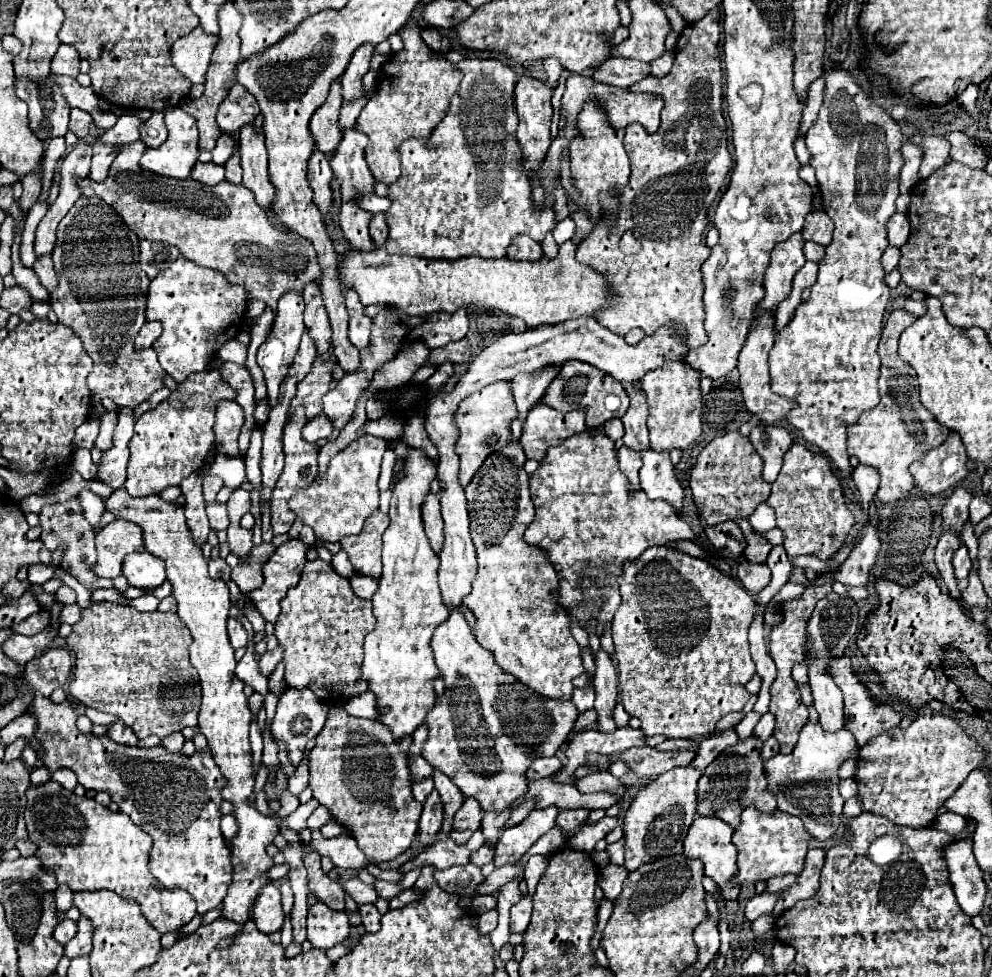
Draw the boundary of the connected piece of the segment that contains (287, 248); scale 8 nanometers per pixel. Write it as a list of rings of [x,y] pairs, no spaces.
[[[141,139],[131,145],[121,145],[109,177],[103,183],[89,179],[79,181],[81,193],[109,203],[139,239],[175,245],[185,259],[221,271],[227,281],[243,285],[251,297],[265,301],[273,311],[283,293],[293,289],[303,291],[309,281],[321,277],[311,241],[291,231],[275,229],[255,203],[253,193],[243,185],[229,181],[203,185],[195,179],[175,181],[171,177],[155,177],[155,173],[143,173],[143,169],[139,169],[143,153],[145,145]]]

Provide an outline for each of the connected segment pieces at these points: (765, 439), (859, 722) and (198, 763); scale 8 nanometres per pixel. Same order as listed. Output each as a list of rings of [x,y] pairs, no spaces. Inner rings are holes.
[[[759,425],[751,431],[749,441],[753,443],[755,451],[761,455],[765,467],[763,467],[763,479],[767,483],[773,483],[779,475],[779,469],[783,465],[783,453],[791,447],[793,439],[785,427],[777,425]]]
[[[841,657],[839,661],[835,661],[835,663],[831,665],[831,675],[833,675],[835,683],[843,693],[845,712],[844,728],[849,729],[849,731],[855,735],[855,739],[859,741],[859,745],[865,745],[871,737],[877,737],[879,733],[887,733],[887,731],[891,731],[893,727],[899,725],[901,715],[895,713],[889,705],[881,705],[881,703],[879,703],[879,707],[877,707],[877,703],[871,699],[869,691],[867,691],[867,689],[863,687],[863,683],[855,677],[849,659]]]
[[[35,693],[33,703],[29,711],[37,717],[39,725],[35,731],[35,737],[41,743],[41,751],[45,753],[45,767],[53,773],[59,767],[67,767],[75,771],[79,783],[85,789],[93,791],[105,791],[111,795],[111,799],[119,805],[123,813],[131,817],[135,825],[139,825],[145,833],[153,837],[153,847],[151,847],[151,859],[149,859],[149,869],[153,877],[169,891],[173,889],[183,889],[187,891],[195,903],[197,911],[203,915],[209,909],[215,909],[227,895],[227,889],[231,885],[233,877],[233,865],[231,865],[231,851],[223,839],[223,833],[219,829],[221,823],[221,803],[223,795],[221,789],[227,785],[223,773],[215,765],[211,757],[211,749],[199,749],[191,757],[183,753],[171,753],[165,747],[157,745],[151,749],[143,747],[123,747],[109,737],[91,737],[83,735],[77,725],[73,723],[73,717],[77,717],[75,705],[71,701],[63,703],[53,703],[51,699],[43,697],[41,693]]]

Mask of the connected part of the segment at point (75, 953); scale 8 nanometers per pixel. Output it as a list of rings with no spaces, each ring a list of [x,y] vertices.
[[[81,917],[77,921],[77,925],[79,925],[77,935],[65,945],[65,955],[69,959],[73,959],[73,957],[87,957],[91,953],[91,933],[93,933],[91,921],[87,921],[87,917]]]

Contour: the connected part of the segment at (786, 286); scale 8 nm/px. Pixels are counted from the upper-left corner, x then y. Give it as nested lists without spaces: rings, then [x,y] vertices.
[[[799,231],[795,237],[789,237],[787,241],[783,241],[783,245],[777,245],[771,251],[771,261],[769,261],[765,281],[763,281],[765,297],[757,305],[759,309],[773,313],[777,305],[789,295],[795,273],[807,261],[803,255],[803,245],[805,245],[805,239],[803,239],[803,233]]]

